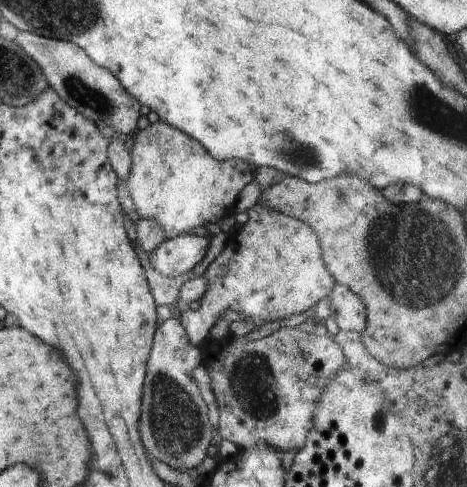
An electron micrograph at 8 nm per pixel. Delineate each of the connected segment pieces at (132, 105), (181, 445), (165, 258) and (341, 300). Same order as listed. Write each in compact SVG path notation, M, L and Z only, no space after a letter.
M28 31L18 32L15 43L40 67L50 88L56 90L56 94L84 118L92 122L101 121L112 127L120 136L126 135L131 138L138 130L141 104L128 94L112 72L98 66L80 46L70 41L44 37Z
M178 316L164 320L157 327L144 380L140 434L152 458L178 471L196 468L204 460L212 440L208 406L192 374L201 363L201 355L202 349L190 343Z
M182 234L164 240L156 250L148 254L152 268L166 278L174 278L192 271L210 246L212 236Z
M335 283L334 290L329 294L330 317L340 331L361 333L367 324L367 310L364 302L344 284Z

